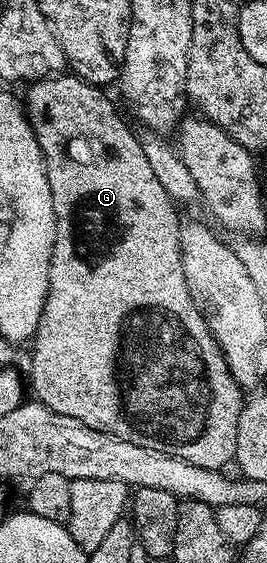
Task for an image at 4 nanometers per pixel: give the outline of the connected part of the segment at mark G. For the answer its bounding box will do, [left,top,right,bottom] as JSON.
[24,74,244,469]

